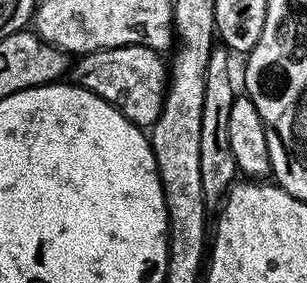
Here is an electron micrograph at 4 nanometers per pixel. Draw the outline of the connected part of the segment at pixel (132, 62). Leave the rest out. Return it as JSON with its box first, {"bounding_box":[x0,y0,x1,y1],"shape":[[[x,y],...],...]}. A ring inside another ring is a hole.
{"bounding_box":[70,45,168,127],"shape":[[[127,45],[85,53],[75,58],[70,69],[70,77],[75,84],[86,91],[106,99],[116,109],[124,110],[125,115],[135,125],[151,127],[158,119],[164,106],[164,92],[168,89],[168,71],[159,52],[141,45]]]}

